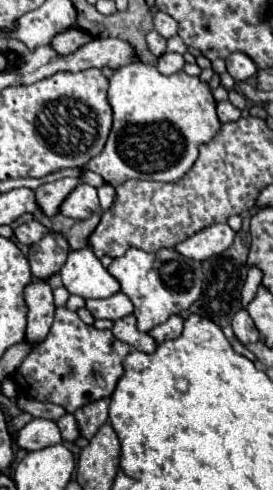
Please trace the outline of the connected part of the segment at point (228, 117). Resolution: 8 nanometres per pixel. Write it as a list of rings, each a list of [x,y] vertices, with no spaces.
[[[225,100],[225,102],[217,102],[217,116],[223,124],[225,122],[235,122],[235,120],[241,118],[241,110],[237,110],[229,100]]]

